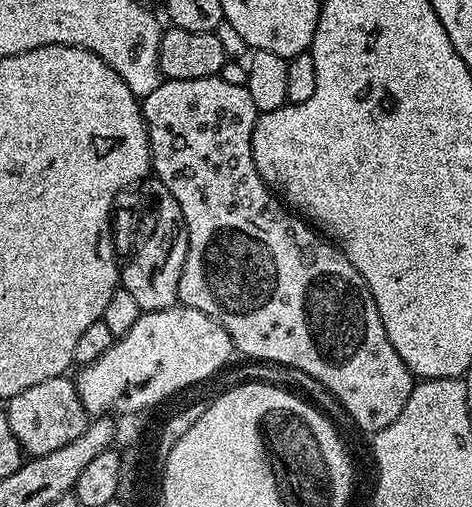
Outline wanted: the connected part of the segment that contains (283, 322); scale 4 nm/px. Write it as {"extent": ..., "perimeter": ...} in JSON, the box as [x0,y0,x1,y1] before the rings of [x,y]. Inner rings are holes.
{"extent":[142,76,414,432],"perimeter":[[[219,76],[204,79],[167,79],[161,80],[158,88],[150,92],[150,96],[142,99],[144,123],[148,129],[148,147],[152,153],[150,167],[153,175],[160,177],[163,189],[182,208],[184,227],[188,233],[188,251],[186,264],[182,264],[182,280],[178,280],[178,296],[183,305],[194,308],[198,312],[206,312],[214,320],[226,328],[233,347],[240,350],[248,358],[261,358],[264,362],[277,362],[280,366],[293,366],[301,370],[308,378],[321,382],[334,397],[340,401],[340,406],[367,432],[375,432],[394,424],[398,416],[402,416],[402,408],[406,408],[406,400],[410,400],[410,392],[414,385],[414,375],[408,371],[406,364],[394,352],[394,344],[390,344],[390,336],[386,336],[386,328],[382,328],[382,316],[378,316],[378,304],[374,304],[374,296],[362,280],[358,268],[346,260],[340,247],[329,239],[321,236],[303,217],[297,216],[262,180],[258,168],[254,164],[252,151],[252,137],[258,111],[254,100],[250,100],[247,85],[230,84],[225,78]]]}

